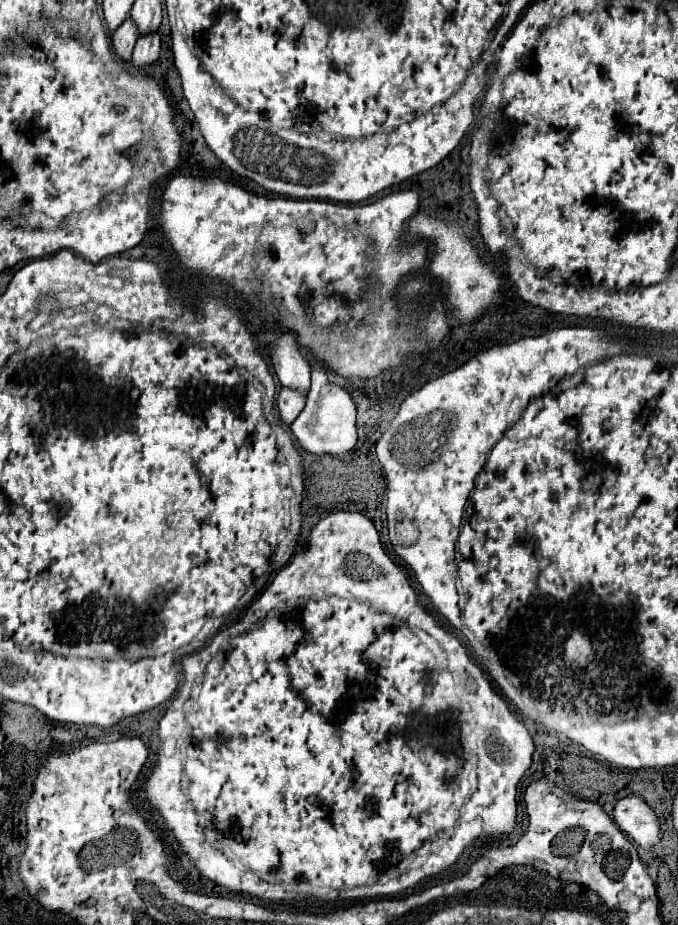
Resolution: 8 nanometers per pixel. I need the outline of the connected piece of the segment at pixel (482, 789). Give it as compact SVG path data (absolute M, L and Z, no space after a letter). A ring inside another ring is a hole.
M332 513L310 529L306 547L276 573L274 581L248 607L242 621L222 629L196 653L182 655L176 692L160 719L158 759L146 779L144 793L150 805L164 817L166 829L174 833L200 875L232 893L248 893L266 901L365 901L398 895L422 879L452 867L476 839L510 833L516 825L516 785L532 765L534 741L528 729L520 723L522 720L516 717L520 712L512 703L514 701L504 695L494 671L490 671L488 663L484 665L478 653L472 651L464 632L454 628L434 608L422 587L410 585L406 573L384 553L374 521L362 513ZM435 715L438 739L434 739L434 727L428 727L434 725L432 716Z

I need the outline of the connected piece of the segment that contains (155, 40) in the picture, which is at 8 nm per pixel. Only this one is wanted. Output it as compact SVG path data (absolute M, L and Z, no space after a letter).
M158 33L154 35L144 35L138 39L134 53L132 53L132 65L138 69L144 69L152 65L160 55L160 37Z

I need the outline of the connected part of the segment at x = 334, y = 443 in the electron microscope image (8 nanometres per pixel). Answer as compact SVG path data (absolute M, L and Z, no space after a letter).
M312 363L312 387L306 399L306 407L290 425L290 431L298 445L312 455L344 455L358 441L356 405L346 389L332 383L332 375L322 367L322 363Z

